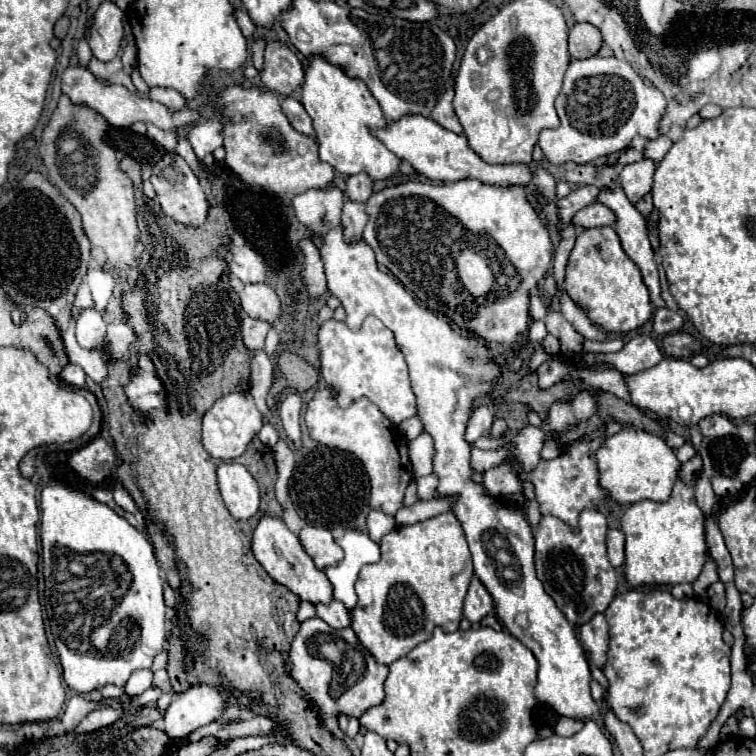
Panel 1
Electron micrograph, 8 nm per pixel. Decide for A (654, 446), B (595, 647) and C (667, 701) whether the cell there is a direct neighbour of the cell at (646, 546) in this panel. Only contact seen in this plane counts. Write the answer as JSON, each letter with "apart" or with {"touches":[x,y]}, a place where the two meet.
{"A":{"touches":[658,501]},"B":"apart","C":{"touches":[649,586]}}

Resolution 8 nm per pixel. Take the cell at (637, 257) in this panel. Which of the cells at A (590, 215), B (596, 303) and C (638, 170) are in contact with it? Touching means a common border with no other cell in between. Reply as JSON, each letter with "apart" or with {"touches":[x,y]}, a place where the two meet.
{"A":{"touches":[609,209]},"B":{"touches":[635,265]},"C":{"touches":[626,195]}}

